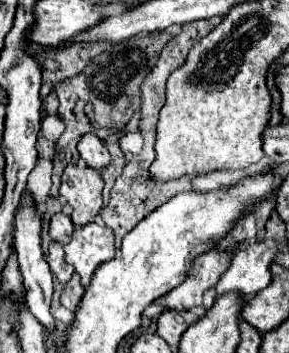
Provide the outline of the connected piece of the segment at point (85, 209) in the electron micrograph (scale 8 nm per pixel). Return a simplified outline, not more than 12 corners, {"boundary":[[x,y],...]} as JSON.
{"boundary":[[65,167],[59,193],[75,227],[103,207],[99,171]]}

